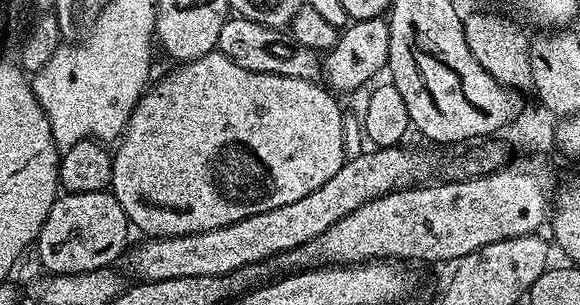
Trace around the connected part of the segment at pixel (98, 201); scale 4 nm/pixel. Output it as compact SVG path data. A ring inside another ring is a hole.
M109 190L96 193L62 193L55 199L36 240L38 259L51 275L84 273L109 267L123 258L131 242L132 224L120 201Z

